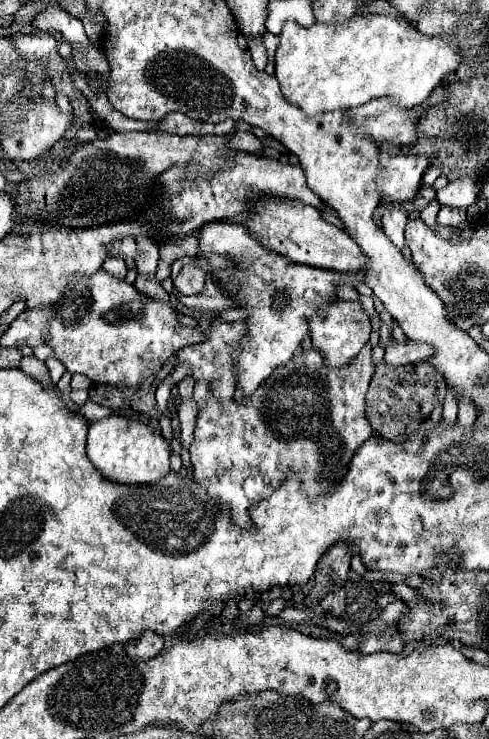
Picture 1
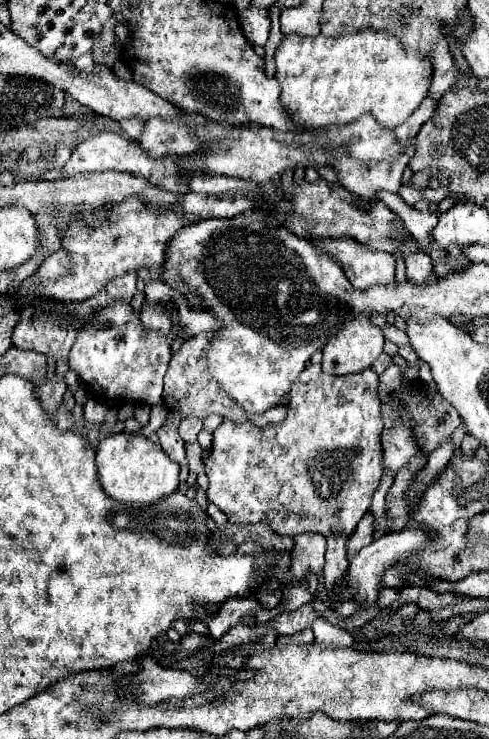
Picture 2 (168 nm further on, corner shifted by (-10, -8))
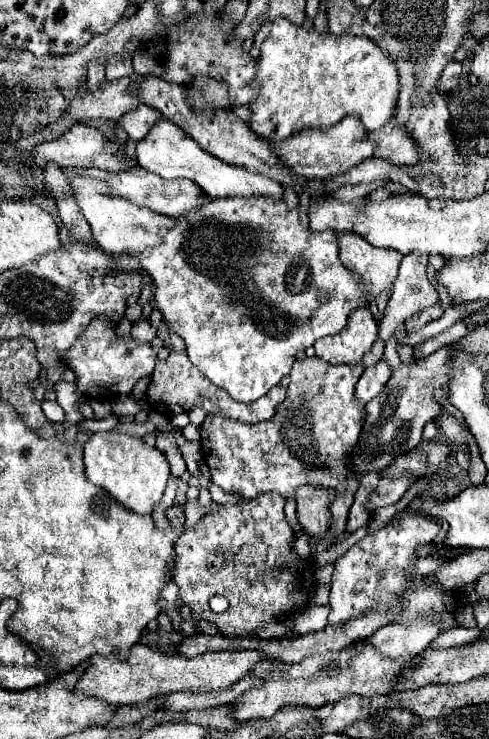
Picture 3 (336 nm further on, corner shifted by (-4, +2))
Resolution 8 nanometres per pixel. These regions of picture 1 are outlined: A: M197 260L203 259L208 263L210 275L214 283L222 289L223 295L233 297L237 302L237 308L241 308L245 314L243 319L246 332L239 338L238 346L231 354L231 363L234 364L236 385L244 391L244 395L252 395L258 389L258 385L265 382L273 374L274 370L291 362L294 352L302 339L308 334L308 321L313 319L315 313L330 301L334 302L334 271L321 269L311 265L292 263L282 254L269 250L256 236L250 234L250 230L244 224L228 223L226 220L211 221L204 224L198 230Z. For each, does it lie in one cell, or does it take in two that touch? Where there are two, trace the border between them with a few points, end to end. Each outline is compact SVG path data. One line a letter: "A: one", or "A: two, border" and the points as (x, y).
A: one

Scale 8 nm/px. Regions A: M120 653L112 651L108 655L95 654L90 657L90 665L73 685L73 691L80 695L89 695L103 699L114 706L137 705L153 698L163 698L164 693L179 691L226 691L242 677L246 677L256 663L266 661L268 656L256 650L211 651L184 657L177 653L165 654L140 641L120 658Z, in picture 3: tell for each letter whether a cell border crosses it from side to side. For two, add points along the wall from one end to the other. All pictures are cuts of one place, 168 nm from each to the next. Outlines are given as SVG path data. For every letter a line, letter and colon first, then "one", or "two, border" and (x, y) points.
A: one

